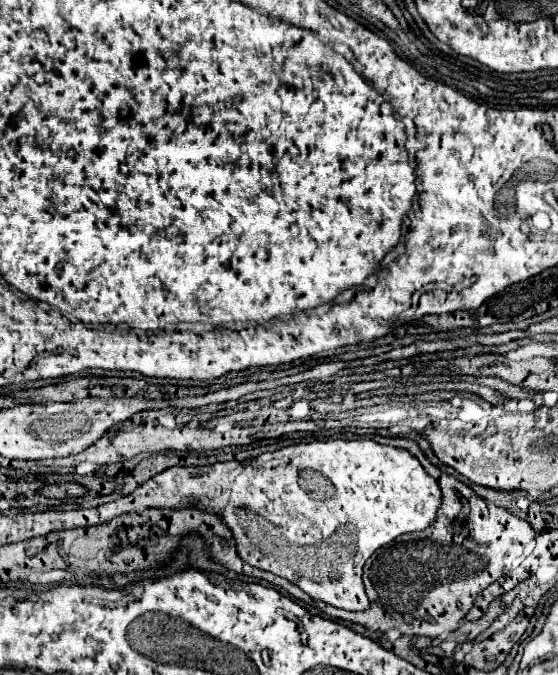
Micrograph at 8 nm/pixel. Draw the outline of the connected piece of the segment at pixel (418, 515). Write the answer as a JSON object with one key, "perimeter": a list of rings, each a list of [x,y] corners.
{"perimeter":[[[358,439],[358,441],[312,441],[312,443],[300,443],[300,445],[290,445],[284,449],[278,449],[274,453],[264,453],[248,463],[238,463],[238,461],[228,461],[228,463],[214,463],[208,467],[172,467],[166,469],[164,473],[158,473],[156,477],[152,477],[150,481],[146,481],[146,509],[190,509],[190,507],[200,507],[200,503],[204,503],[204,511],[220,517],[220,521],[224,521],[224,525],[232,531],[232,537],[236,541],[236,551],[240,555],[240,559],[256,569],[264,569],[270,571],[278,577],[288,579],[290,583],[298,585],[304,593],[308,593],[312,599],[324,601],[328,605],[346,609],[346,611],[364,611],[370,601],[364,593],[364,585],[362,585],[362,567],[366,563],[366,559],[378,551],[380,547],[392,543],[396,537],[410,533],[410,531],[422,531],[426,529],[434,517],[436,517],[436,509],[440,507],[440,487],[438,483],[422,469],[422,465],[418,463],[416,457],[412,457],[410,453],[396,449],[396,447],[386,447],[386,445],[378,445],[372,439]]]}

